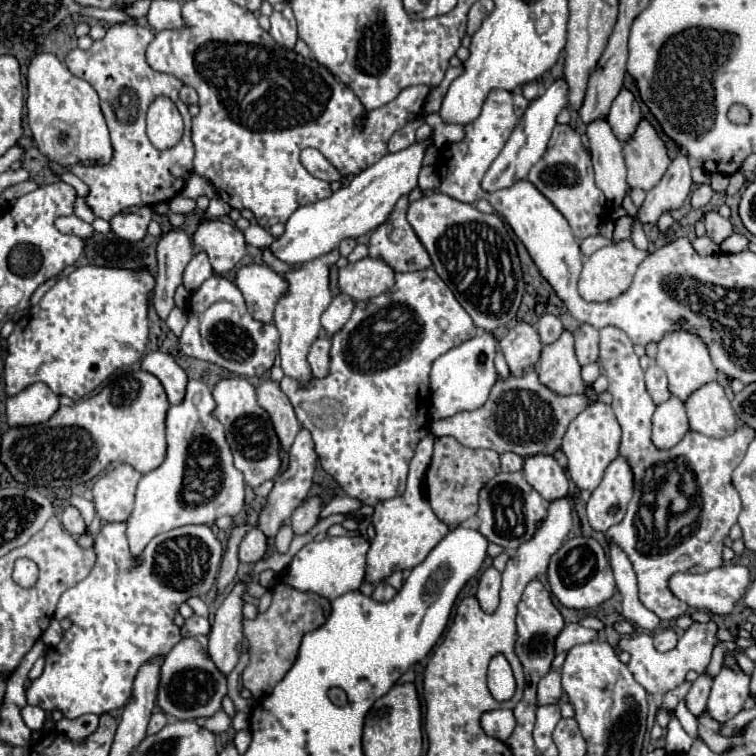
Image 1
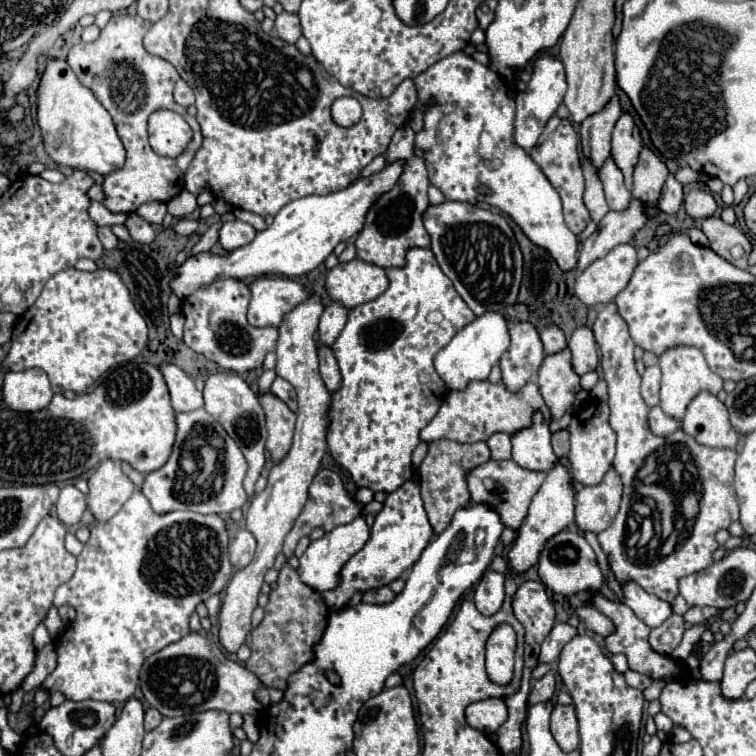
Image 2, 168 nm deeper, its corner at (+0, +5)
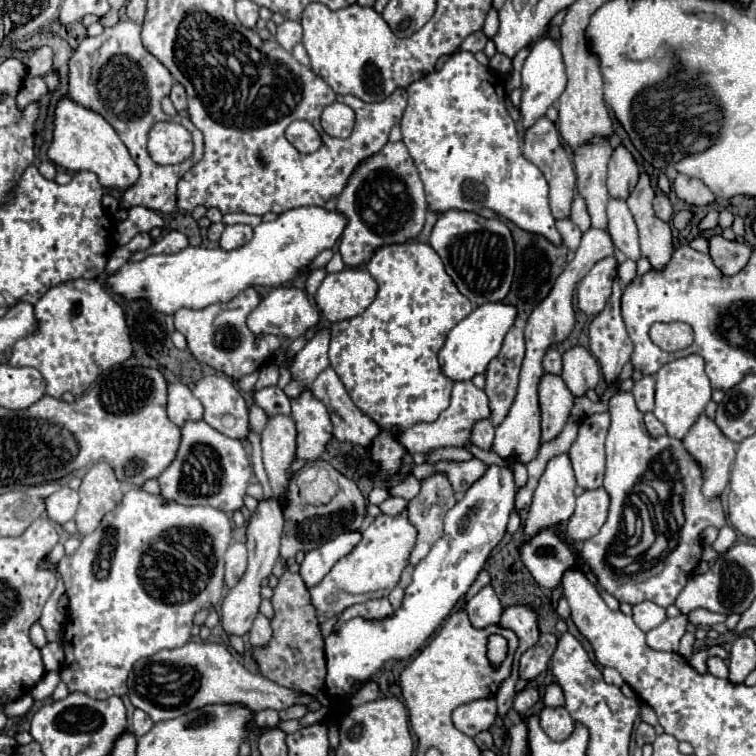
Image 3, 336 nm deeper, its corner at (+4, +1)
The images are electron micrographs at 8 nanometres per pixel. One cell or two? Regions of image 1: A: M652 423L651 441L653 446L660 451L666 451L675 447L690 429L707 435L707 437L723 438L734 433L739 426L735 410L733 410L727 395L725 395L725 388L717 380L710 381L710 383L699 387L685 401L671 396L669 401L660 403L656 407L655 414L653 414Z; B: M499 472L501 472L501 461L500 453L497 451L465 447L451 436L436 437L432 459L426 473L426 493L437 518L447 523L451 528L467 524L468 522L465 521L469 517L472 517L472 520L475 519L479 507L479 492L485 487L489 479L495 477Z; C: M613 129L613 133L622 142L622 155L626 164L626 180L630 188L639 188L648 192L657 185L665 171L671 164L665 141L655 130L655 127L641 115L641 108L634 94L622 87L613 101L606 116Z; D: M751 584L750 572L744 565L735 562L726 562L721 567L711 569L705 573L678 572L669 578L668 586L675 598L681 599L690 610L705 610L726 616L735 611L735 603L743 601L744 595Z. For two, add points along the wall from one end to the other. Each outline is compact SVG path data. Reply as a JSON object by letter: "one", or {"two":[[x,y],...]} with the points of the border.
{"A":{"two":[[684,401],[684,409],[690,428]]},"B":"one","C":{"two":[[642,117],[633,131],[622,142]]},"D":"one"}

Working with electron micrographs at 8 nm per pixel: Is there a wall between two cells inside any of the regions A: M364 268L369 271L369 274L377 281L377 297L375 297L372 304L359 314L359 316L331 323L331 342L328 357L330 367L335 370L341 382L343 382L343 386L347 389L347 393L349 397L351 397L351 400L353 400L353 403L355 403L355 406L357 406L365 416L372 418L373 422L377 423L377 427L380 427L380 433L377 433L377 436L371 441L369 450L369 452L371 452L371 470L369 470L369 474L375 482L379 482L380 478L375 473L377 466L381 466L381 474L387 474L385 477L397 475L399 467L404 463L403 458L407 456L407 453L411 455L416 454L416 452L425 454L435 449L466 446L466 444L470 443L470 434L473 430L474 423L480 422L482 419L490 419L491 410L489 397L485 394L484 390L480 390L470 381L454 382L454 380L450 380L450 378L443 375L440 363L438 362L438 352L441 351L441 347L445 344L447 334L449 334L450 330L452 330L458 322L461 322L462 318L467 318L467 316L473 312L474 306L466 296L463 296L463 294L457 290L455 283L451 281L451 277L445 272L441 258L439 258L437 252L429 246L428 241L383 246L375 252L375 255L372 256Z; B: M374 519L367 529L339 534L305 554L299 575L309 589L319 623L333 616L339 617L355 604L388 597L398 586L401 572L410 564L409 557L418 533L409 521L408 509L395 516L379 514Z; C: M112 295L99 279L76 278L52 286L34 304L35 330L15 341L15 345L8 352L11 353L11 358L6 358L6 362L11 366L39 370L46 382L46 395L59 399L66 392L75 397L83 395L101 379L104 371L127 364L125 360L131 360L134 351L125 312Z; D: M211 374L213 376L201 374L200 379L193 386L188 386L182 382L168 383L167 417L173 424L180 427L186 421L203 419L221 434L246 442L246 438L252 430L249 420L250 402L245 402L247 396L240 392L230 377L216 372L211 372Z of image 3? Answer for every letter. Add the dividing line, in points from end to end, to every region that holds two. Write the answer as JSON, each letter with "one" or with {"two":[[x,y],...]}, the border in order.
{"A":{"two":[[454,382],[449,404],[433,421],[415,423],[398,436],[398,440],[408,452]]},"B":{"two":[[362,530],[360,540],[356,546],[349,553],[341,557],[309,589]]},"C":"one","D":{"two":[[191,386],[192,393],[203,408],[202,418]]}}

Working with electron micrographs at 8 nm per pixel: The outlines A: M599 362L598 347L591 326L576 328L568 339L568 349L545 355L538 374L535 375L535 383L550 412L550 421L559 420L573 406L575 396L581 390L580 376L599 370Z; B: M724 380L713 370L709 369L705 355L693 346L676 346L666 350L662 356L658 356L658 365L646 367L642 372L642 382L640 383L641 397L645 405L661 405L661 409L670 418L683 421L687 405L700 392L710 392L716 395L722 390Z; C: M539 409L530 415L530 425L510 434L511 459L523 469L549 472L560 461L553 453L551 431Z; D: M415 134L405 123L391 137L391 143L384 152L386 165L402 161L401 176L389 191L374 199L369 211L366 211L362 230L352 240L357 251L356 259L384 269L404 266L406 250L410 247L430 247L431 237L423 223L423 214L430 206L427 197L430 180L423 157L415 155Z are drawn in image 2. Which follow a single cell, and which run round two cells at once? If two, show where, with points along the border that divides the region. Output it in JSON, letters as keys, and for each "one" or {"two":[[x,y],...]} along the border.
{"A":{"two":[[568,348],[570,366],[579,377]]},"B":{"two":[[657,365],[661,370],[659,386],[660,404]]},"C":"one","D":"one"}

